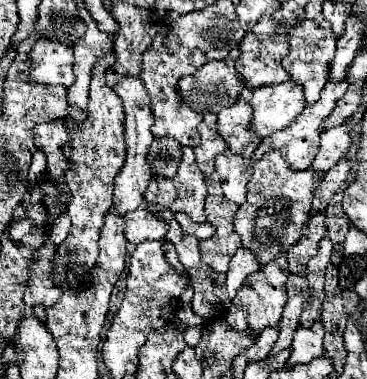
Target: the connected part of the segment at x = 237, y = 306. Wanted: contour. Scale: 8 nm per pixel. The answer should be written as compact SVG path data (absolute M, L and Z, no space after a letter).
M283 253L275 261L269 261L269 265L263 265L259 271L249 275L243 281L241 289L237 291L237 295L231 301L231 307L227 311L229 325L239 333L245 333L245 331L261 333L261 329L265 329L265 327L277 327L285 301L287 301L287 293L285 293L287 277L289 277L289 269L287 269L287 257Z

